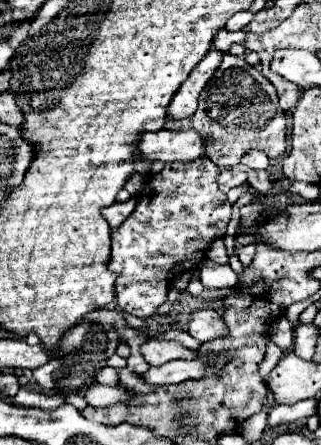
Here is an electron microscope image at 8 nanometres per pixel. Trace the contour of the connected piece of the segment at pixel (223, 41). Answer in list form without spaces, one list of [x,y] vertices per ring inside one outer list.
[[[222,28],[222,30],[218,30],[216,36],[214,36],[214,48],[220,50],[220,52],[228,52],[230,44],[234,44],[234,42],[242,44],[244,40],[246,40],[246,30],[236,30],[236,32],[232,32],[232,30]]]

